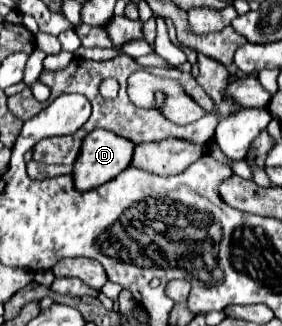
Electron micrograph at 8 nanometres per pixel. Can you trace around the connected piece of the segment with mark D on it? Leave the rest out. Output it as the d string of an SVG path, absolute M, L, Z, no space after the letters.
M96 129L88 133L72 171L76 189L96 189L100 187L100 183L114 179L130 165L132 153L134 145L124 137L116 137L106 129Z

